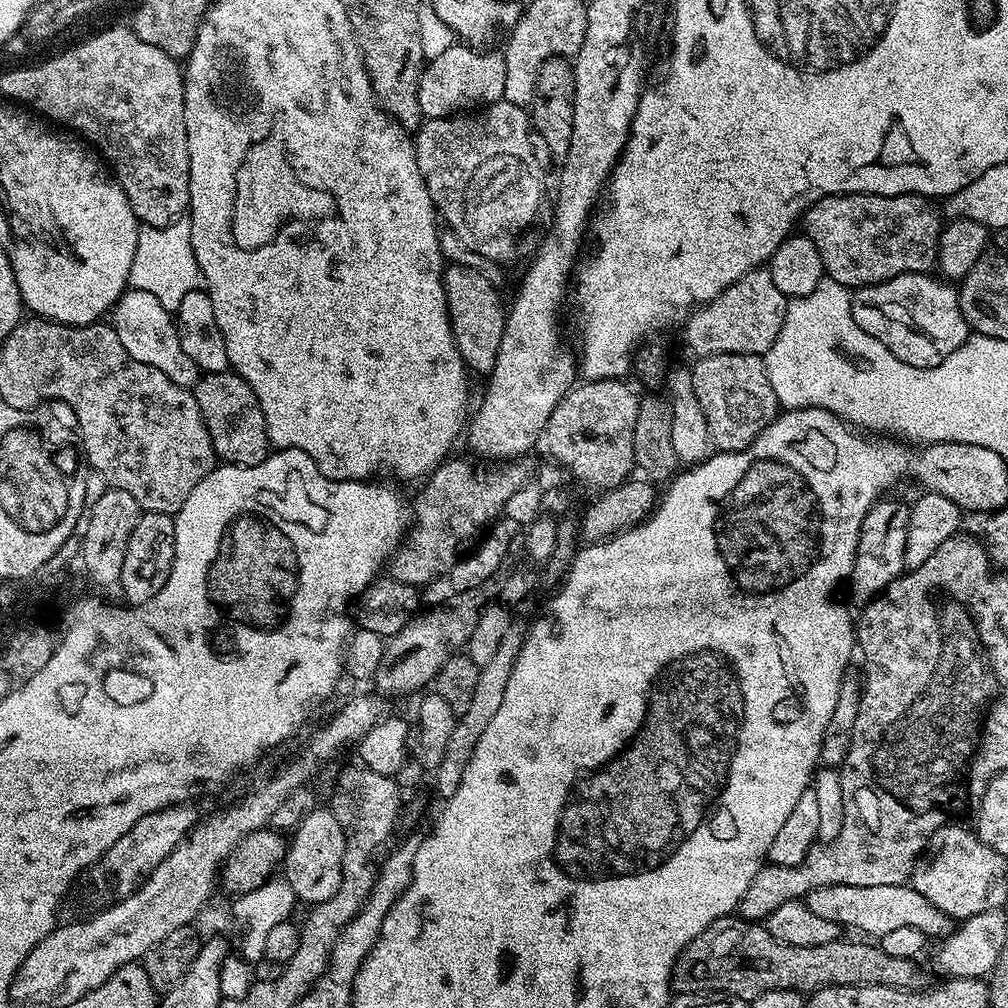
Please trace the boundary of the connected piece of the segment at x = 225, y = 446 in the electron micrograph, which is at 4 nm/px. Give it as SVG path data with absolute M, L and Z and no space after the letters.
M231 370L201 375L194 385L194 395L198 402L198 410L206 422L210 442L223 463L237 464L240 468L258 466L258 462L270 455L262 406L258 406L254 390L250 390L250 386L241 376L237 376Z

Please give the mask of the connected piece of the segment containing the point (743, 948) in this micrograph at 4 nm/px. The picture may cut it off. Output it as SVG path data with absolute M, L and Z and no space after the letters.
M723 916L706 926L706 930L702 930L702 934L698 934L698 938L694 938L694 942L690 942L682 950L672 968L672 990L676 994L698 991L705 994L727 994L749 1002L758 994L766 994L766 990L794 988L797 992L811 994L817 988L824 988L828 984L865 984L919 990L925 987L926 980L923 970L918 965L916 960L890 958L890 954L883 952L875 943L859 944L856 940L843 938L818 946L790 946L774 939L764 929L763 923Z

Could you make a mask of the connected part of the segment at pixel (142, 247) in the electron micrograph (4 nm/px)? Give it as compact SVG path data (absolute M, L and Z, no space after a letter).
M187 218L173 220L161 228L141 227L134 262L130 262L128 283L146 294L154 294L154 298L158 298L158 302L169 310L175 310L186 294L197 291L203 285L204 275L190 246L190 222Z

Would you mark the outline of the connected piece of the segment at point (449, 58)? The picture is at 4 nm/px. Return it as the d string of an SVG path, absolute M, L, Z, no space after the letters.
M463 42L444 48L424 65L418 82L418 106L430 120L467 113L481 106L497 104L506 90L506 62L499 51L481 50Z

